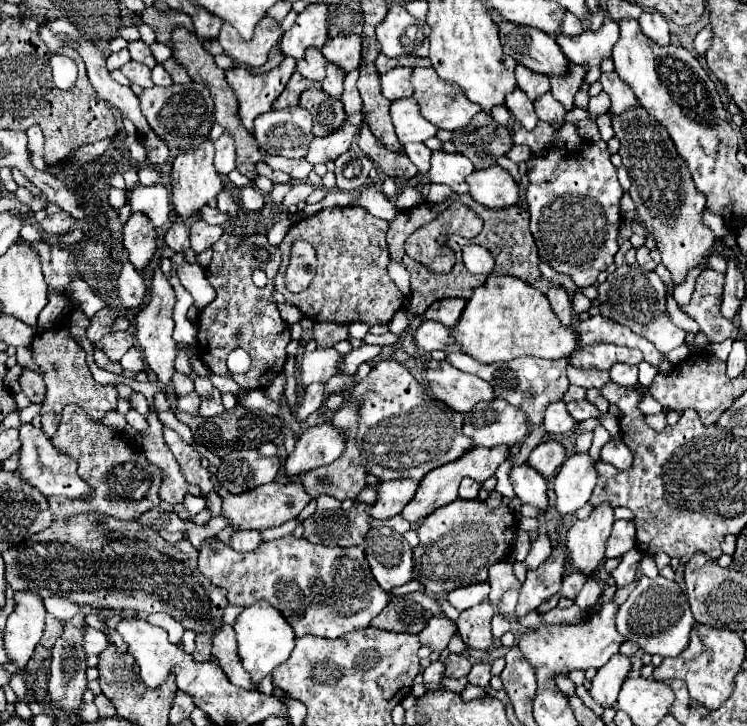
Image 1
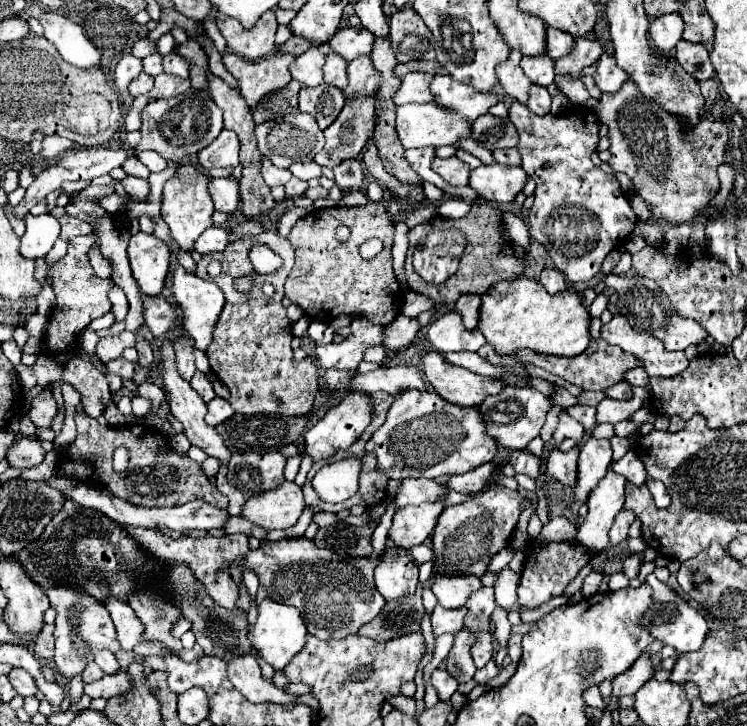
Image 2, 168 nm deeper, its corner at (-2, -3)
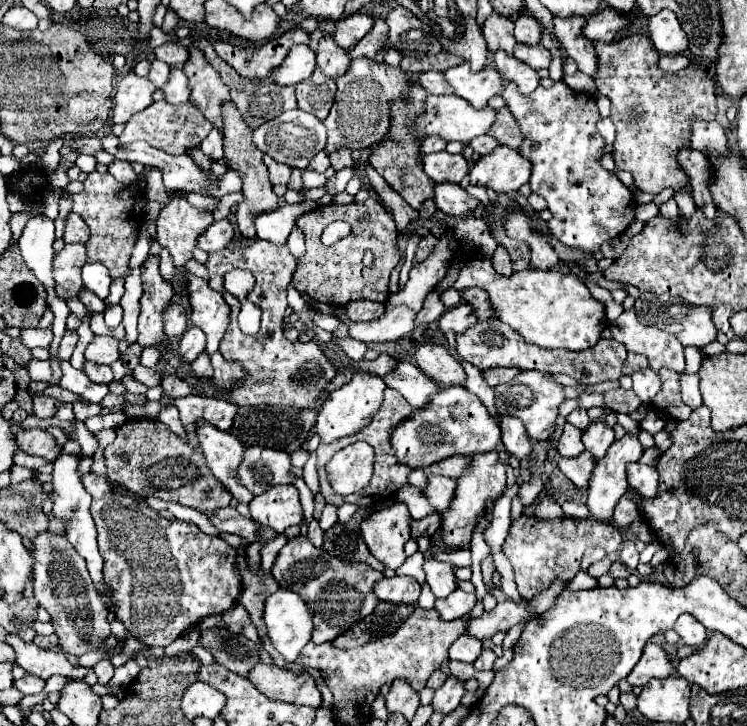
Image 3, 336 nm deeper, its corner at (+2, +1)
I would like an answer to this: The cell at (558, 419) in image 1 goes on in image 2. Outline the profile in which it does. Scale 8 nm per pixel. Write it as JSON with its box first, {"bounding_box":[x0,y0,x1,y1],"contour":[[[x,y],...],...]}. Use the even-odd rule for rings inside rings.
{"bounding_box":[553,413,585,445],"contour":[[[561,413],[561,419],[559,419],[559,427],[553,435],[553,441],[559,445],[563,439],[575,439],[577,443],[583,439],[585,435],[585,429],[581,423],[577,423],[575,419],[571,419],[567,413]]]}

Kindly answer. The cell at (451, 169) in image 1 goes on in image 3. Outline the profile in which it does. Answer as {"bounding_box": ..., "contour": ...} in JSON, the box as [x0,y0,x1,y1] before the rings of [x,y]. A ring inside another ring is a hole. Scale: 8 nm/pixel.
{"bounding_box":[423,151,469,185],"contour":[[[439,151],[439,153],[429,153],[423,157],[423,167],[425,173],[435,181],[435,183],[455,183],[459,185],[461,179],[467,175],[469,171],[469,163],[465,161],[465,157],[461,153],[451,155],[447,151]]]}

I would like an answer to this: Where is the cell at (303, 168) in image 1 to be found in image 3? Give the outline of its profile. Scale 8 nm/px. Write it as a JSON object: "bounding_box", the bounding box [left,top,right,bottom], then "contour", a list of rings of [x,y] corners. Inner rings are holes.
{"bounding_box":[307,151,329,173],"contour":[[[319,151],[319,155],[315,155],[307,165],[307,169],[319,171],[319,173],[325,173],[327,167],[329,167],[329,159],[327,159],[327,155],[323,155],[323,151]]]}

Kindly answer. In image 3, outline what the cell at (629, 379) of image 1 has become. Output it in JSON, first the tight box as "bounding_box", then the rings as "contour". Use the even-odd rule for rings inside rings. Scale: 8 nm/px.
{"bounding_box":[631,367,661,403],"contour":[[[649,367],[645,369],[639,369],[631,375],[633,379],[633,391],[637,393],[637,397],[643,401],[643,403],[651,403],[653,397],[657,395],[657,391],[661,389],[661,381],[659,381],[659,375],[655,371],[651,371]]]}

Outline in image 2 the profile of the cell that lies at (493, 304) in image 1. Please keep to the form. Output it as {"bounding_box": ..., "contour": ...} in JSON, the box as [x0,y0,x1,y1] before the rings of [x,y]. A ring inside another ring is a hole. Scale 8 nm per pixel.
{"bounding_box":[479,277,591,357],"contour":[[[519,277],[513,281],[495,283],[483,295],[479,331],[483,331],[487,343],[491,343],[499,355],[509,355],[527,347],[547,355],[575,357],[591,343],[589,325],[591,315],[575,289],[565,289],[551,295],[539,281]]]}

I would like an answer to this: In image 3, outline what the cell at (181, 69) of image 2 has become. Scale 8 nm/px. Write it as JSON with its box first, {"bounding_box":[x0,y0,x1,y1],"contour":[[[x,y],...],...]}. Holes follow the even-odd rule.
{"bounding_box":[155,43,189,67],"contour":[[[165,43],[165,45],[155,49],[155,57],[159,61],[165,61],[169,67],[181,67],[187,61],[189,53],[187,53],[185,47],[179,47],[179,45],[173,45],[173,43]]]}

